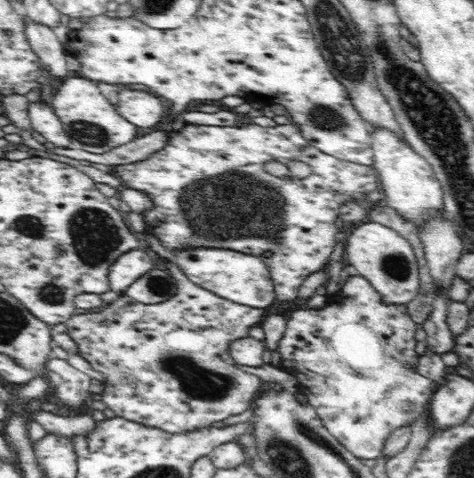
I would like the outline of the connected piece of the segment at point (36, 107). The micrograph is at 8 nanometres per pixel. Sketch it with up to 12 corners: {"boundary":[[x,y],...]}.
{"boundary":[[31,102],[33,131],[60,148],[73,140],[55,116],[53,106]]}

